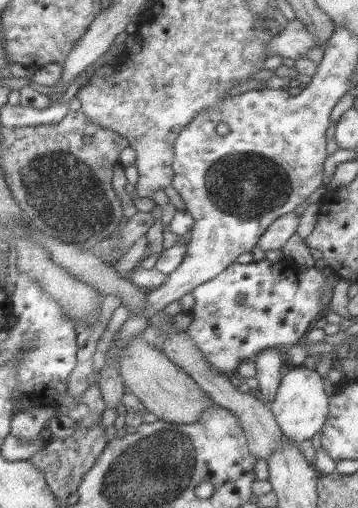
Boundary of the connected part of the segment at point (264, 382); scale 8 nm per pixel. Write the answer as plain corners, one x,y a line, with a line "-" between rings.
270,348
263,351
254,360
259,368
259,389
258,393
263,399
272,405
278,396
283,381
283,350

